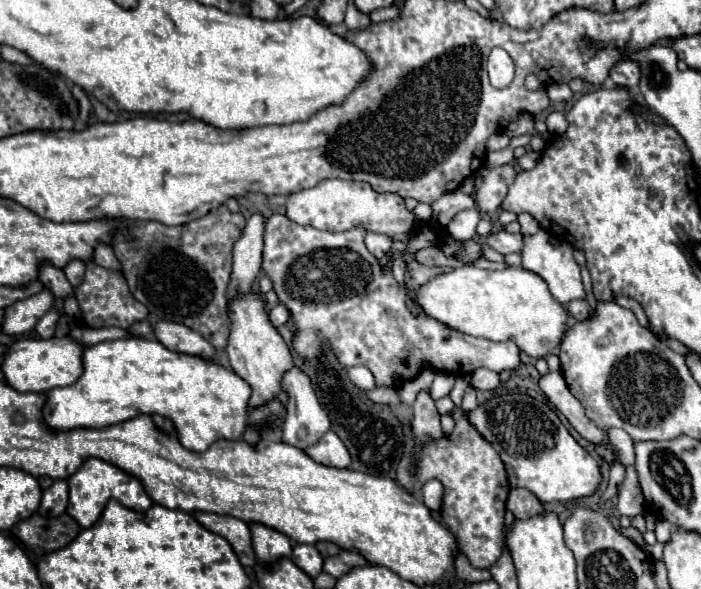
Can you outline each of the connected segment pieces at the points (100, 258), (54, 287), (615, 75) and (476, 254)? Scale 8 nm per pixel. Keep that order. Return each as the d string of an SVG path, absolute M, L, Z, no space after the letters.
M100 242L96 248L94 248L94 254L92 254L92 262L104 266L104 268L112 268L112 270L120 270L120 262L116 260L110 244L104 244Z
M40 262L40 266L38 266L38 280L46 288L50 288L56 298L66 298L66 296L72 296L74 294L74 288L66 280L64 272L60 268L48 264L48 262Z
M618 62L610 70L610 78L620 88L636 88L640 80L640 68L636 62Z
M468 240L464 252L458 256L458 260L468 262L468 260L474 260L474 258L480 258L480 244L474 242L474 240Z

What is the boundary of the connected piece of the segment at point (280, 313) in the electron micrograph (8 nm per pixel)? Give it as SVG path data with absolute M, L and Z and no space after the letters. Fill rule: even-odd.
M276 304L276 306L270 310L268 318L270 318L270 322L272 322L272 324L278 328L278 326L282 326L282 324L286 324L286 322L288 322L288 318L290 318L290 312L286 310L286 306L282 306L282 304Z

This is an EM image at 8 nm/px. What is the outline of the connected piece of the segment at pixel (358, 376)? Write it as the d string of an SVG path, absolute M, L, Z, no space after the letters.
M352 366L352 368L344 368L348 378L362 390L372 390L374 388L374 378L372 378L372 372L364 366Z

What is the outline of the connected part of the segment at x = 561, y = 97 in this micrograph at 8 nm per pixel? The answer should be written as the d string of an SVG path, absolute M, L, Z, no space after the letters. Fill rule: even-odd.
M550 84L546 92L552 102L564 102L564 100L572 98L572 90L568 88L568 84Z

